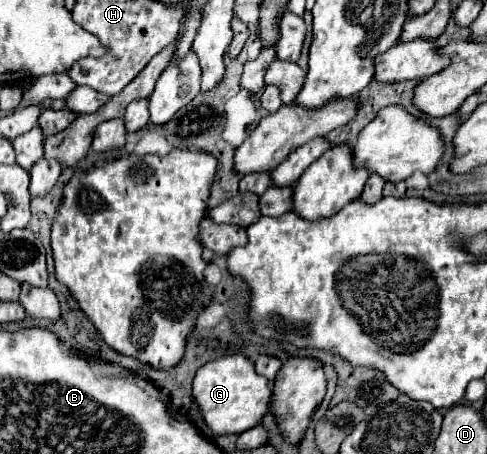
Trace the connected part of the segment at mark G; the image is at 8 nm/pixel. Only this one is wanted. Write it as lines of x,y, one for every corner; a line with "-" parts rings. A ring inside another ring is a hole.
242,354
222,356
204,364
194,378
194,400
214,434
242,434
262,422
270,408
272,390
264,376
256,374
254,362

